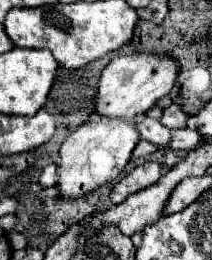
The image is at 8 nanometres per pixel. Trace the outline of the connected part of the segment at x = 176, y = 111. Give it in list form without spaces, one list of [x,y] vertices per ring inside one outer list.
[[[172,104],[164,110],[164,116],[160,118],[160,122],[166,126],[166,128],[186,128],[186,114],[182,112],[180,106]]]

